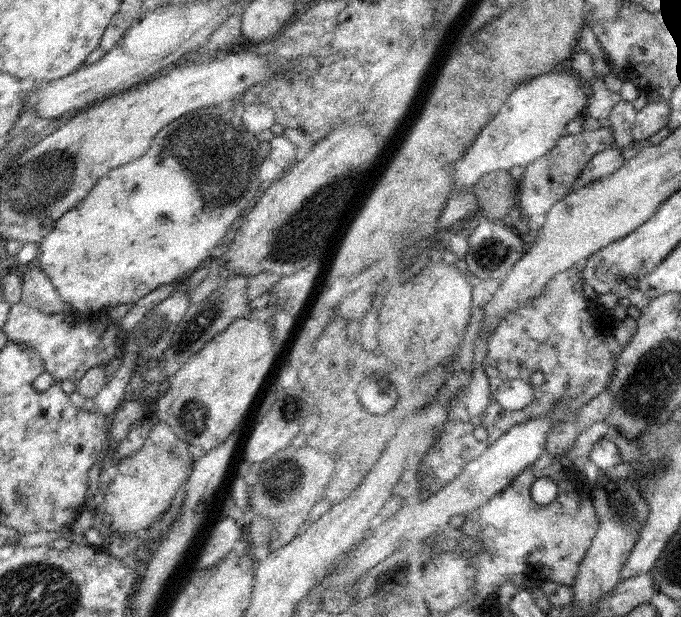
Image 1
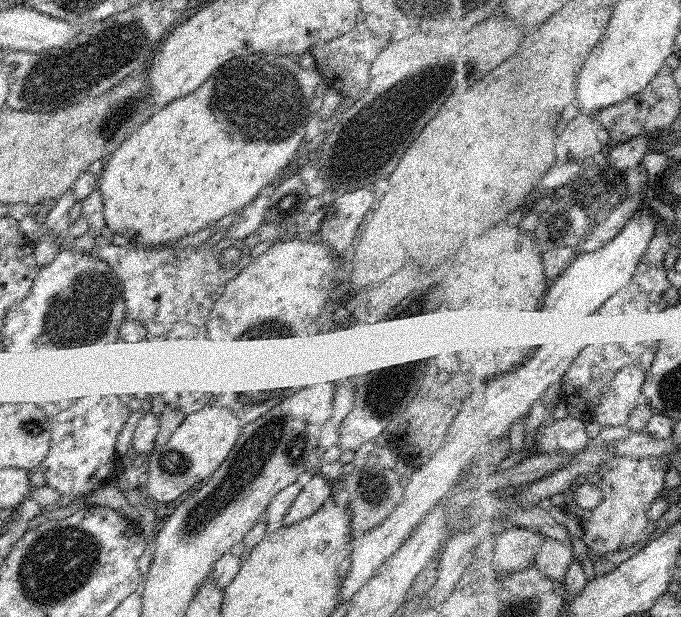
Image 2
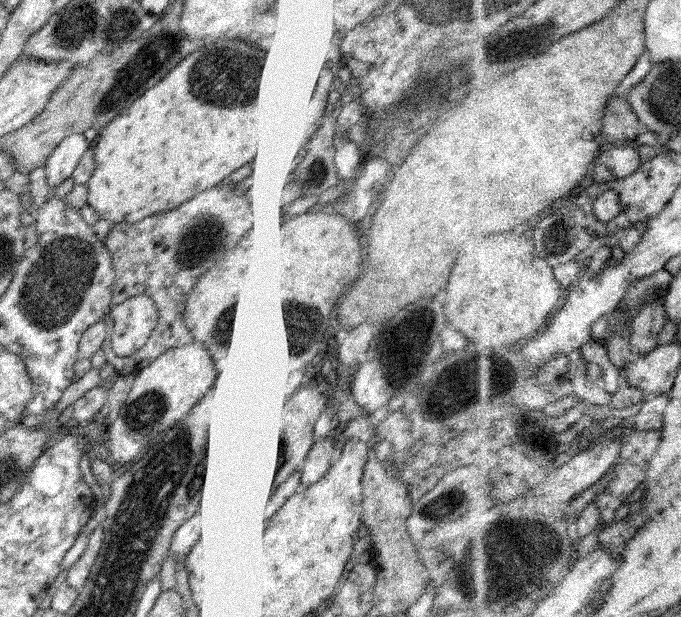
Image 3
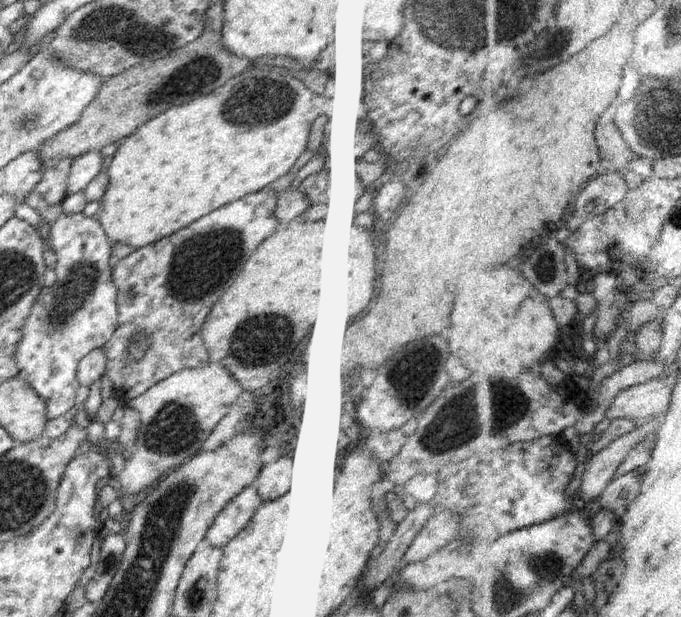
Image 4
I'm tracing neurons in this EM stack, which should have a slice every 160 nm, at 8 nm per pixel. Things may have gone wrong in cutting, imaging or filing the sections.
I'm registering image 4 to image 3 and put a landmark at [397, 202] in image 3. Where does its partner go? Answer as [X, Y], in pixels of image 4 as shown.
[404, 226]

